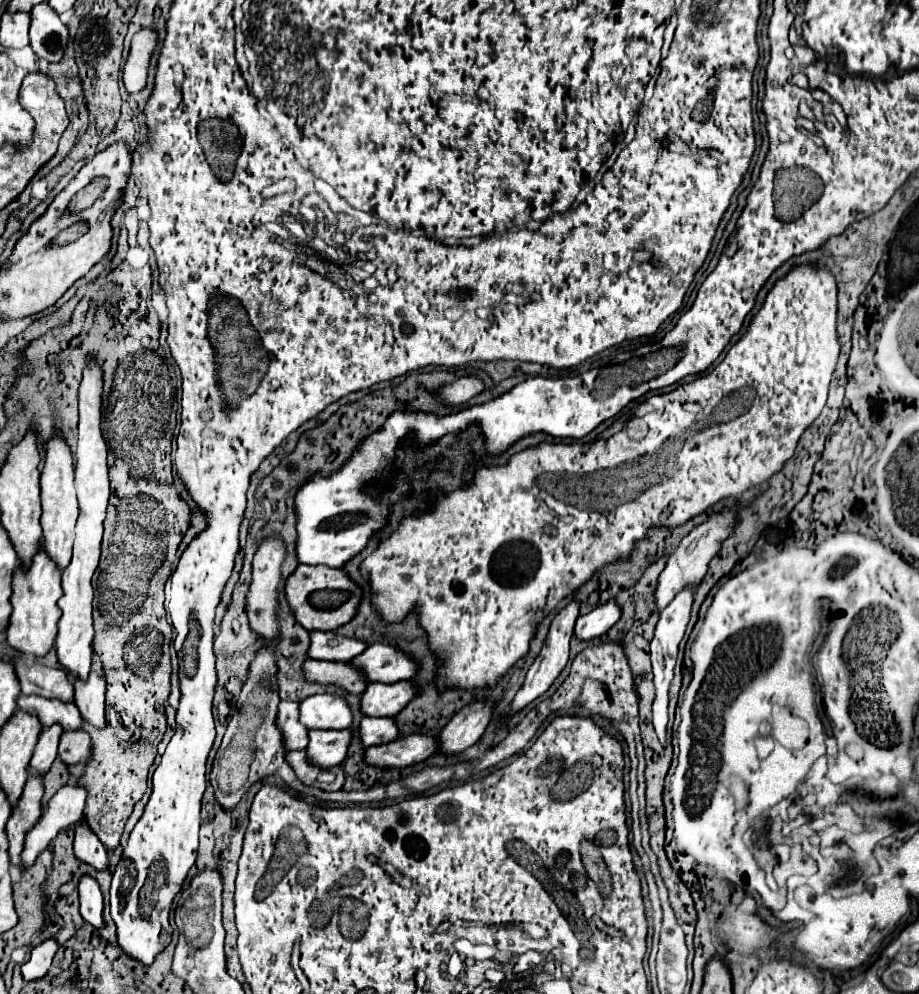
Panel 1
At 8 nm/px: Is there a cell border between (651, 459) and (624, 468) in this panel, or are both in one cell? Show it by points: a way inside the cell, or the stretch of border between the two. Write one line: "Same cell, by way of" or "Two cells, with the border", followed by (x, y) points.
Same cell, by way of (638, 470)

